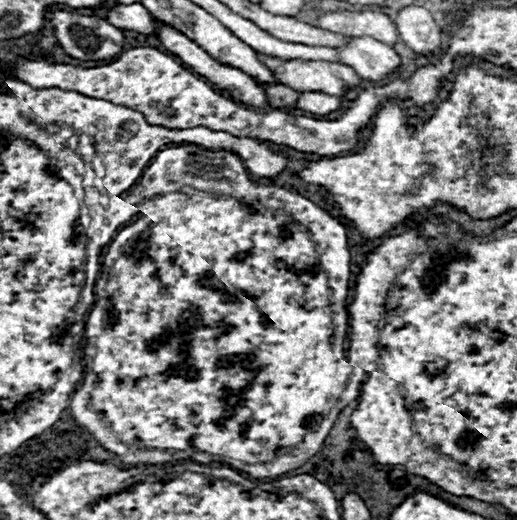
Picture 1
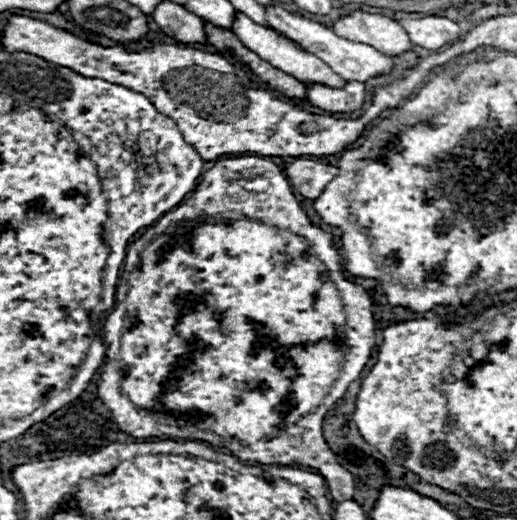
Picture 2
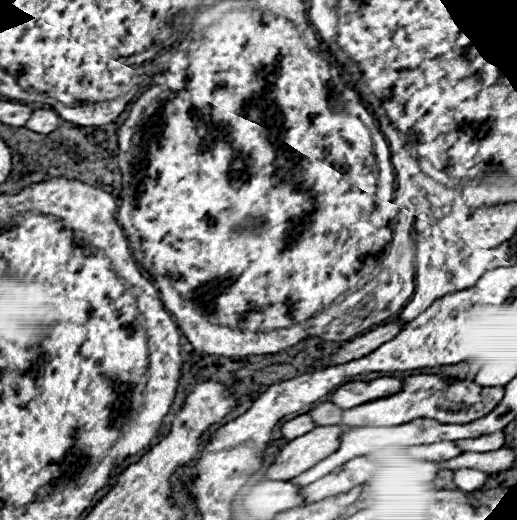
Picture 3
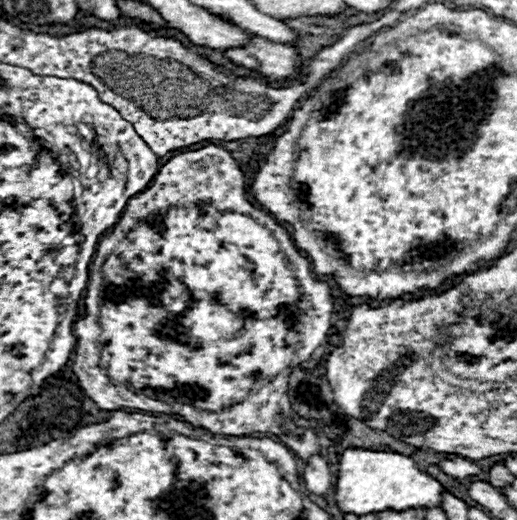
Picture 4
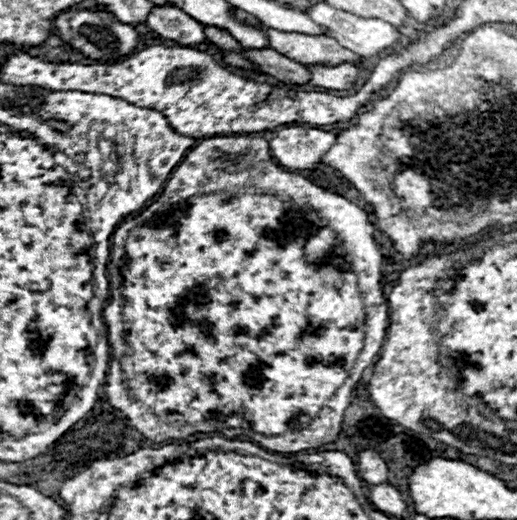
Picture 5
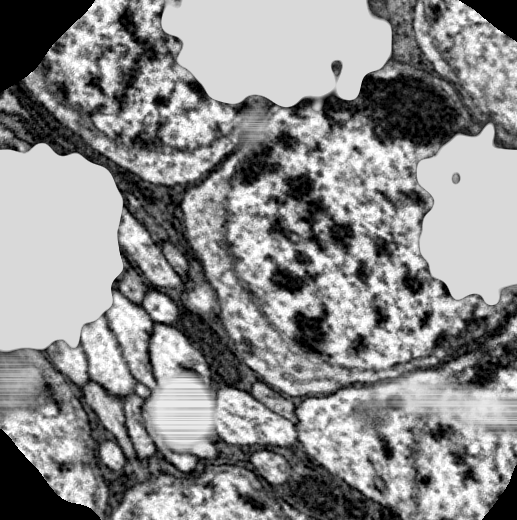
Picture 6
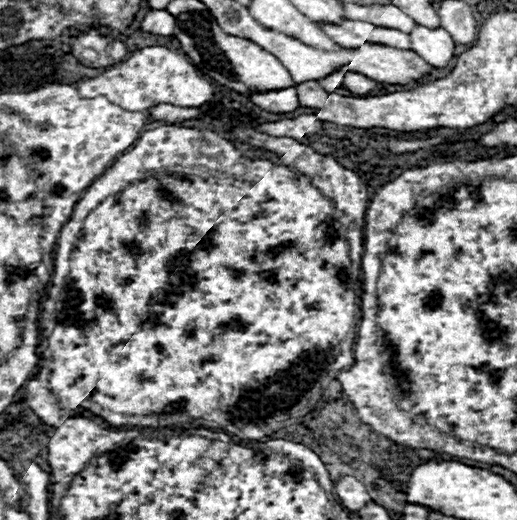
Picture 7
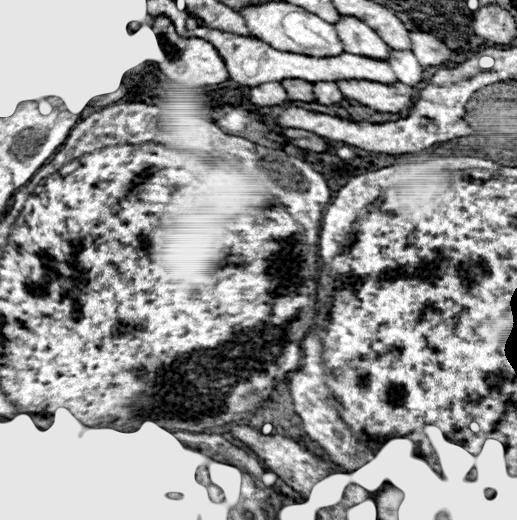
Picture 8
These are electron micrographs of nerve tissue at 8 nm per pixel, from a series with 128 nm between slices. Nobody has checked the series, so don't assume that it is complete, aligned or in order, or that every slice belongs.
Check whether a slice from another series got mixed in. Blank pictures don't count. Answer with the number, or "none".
none

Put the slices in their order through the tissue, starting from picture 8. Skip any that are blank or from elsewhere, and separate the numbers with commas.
8, 6, 7, 3, 1, 5, 2, 4

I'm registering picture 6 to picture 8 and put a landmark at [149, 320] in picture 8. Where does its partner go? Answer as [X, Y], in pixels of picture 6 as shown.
[393, 200]

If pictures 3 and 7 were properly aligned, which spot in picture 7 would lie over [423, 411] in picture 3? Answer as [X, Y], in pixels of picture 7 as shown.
[224, 34]

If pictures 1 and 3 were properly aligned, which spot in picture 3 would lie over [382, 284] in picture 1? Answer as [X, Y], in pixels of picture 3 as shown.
[140, 326]

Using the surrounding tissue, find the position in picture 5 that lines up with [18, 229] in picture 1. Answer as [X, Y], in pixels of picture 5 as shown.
[11, 222]

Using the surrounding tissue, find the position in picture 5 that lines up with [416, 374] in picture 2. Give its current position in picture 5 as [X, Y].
[432, 334]

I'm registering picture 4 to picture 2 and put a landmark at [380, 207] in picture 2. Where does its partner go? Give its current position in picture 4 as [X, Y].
[335, 179]

